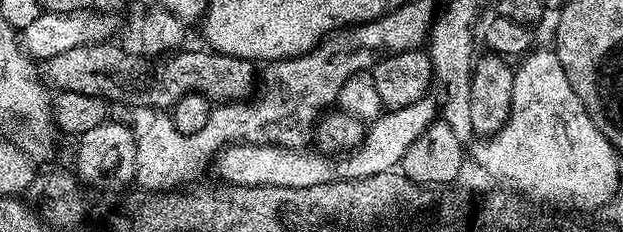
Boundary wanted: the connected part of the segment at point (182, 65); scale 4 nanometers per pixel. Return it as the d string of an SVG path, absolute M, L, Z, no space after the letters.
M186 48L173 59L175 62L167 68L162 76L162 86L166 89L162 94L162 102L166 105L163 107L173 107L174 103L182 99L182 95L195 92L206 95L207 98L218 104L241 102L253 95L250 93L254 90L255 63L251 59L233 58L227 54L202 50Z

